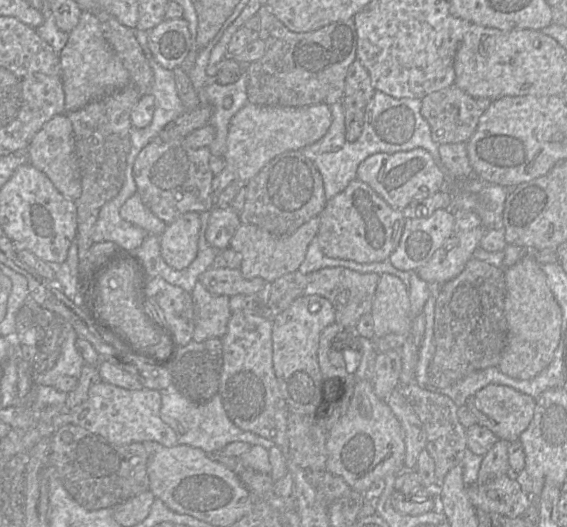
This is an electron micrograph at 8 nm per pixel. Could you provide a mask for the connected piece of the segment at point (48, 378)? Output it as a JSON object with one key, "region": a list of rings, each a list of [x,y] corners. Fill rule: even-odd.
{"region":[[[74,330],[68,331],[54,366],[41,375],[34,377],[34,384],[54,387],[54,383],[59,377],[71,376],[76,379],[80,377],[84,361],[75,347],[77,338]]]}

